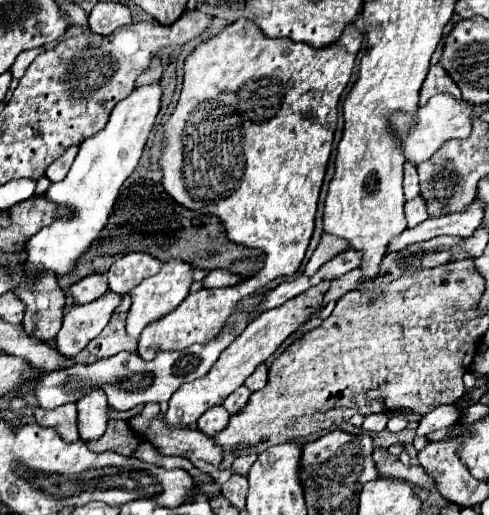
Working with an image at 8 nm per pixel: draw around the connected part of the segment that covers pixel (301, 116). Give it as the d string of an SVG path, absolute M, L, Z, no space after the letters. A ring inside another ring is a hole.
M237 20L229 26L225 26L217 36L211 36L209 40L203 40L201 44L197 44L191 54L185 58L185 76L183 76L183 88L179 94L179 102L175 106L175 110L171 112L171 116L167 118L167 122L163 124L163 146L161 146L161 156L159 156L159 168L163 172L163 188L165 192L179 202L181 206L195 210L195 212L203 212L209 216L217 216L225 228L225 234L231 242L247 246L247 248L259 248L263 250L265 256L265 266L251 278L241 280L239 284L227 286L227 288L217 288L217 290L199 290L195 294L189 294L173 312L169 312L169 316L163 316L161 320L149 324L145 328L145 332L139 336L139 356L143 360L151 360L155 356L157 350L183 350L189 348L191 344L203 344L205 340L209 340L209 336L213 332L217 332L217 328L221 328L221 324L237 310L239 302L245 296L251 296L253 292L257 292L259 288L267 286L269 282L277 280L277 278L285 278L285 276L293 276L299 270L299 264L305 256L305 250L309 246L311 234L313 234L313 226L315 226L315 212L317 212L317 200L319 200L319 190L323 184L323 176L327 170L327 162L331 156L331 146L333 146L333 134L337 128L337 106L339 106L339 98L345 90L345 86L351 80L351 72L355 66L355 56L361 48L361 32L353 26L347 28L341 36L341 40L337 40L335 44L331 44L329 48L309 48L309 44L303 42L293 42L291 38L267 38L261 32L257 32L257 28L253 28L253 24L249 24L247 20ZM327 108L325 116L319 116L317 110Z

